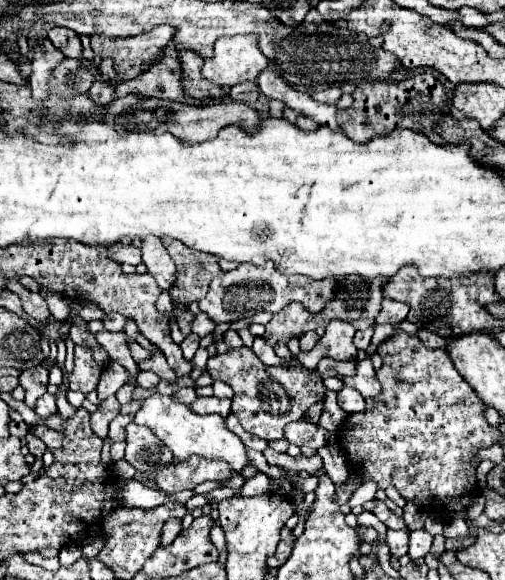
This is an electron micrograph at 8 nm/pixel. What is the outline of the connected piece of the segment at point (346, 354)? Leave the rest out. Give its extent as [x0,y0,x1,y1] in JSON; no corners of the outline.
[296,321,356,369]

